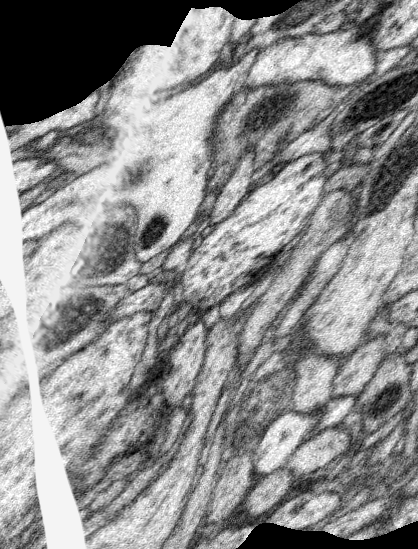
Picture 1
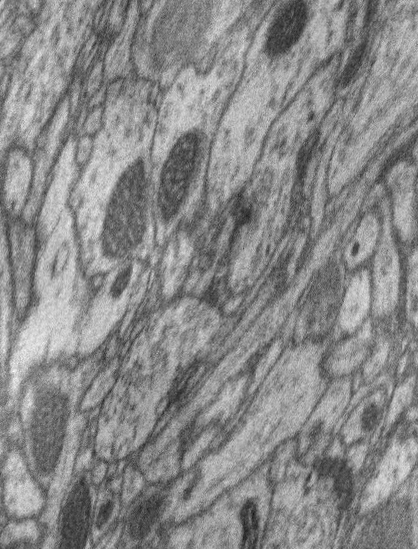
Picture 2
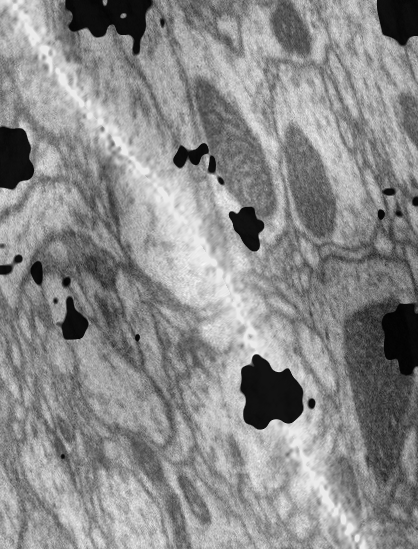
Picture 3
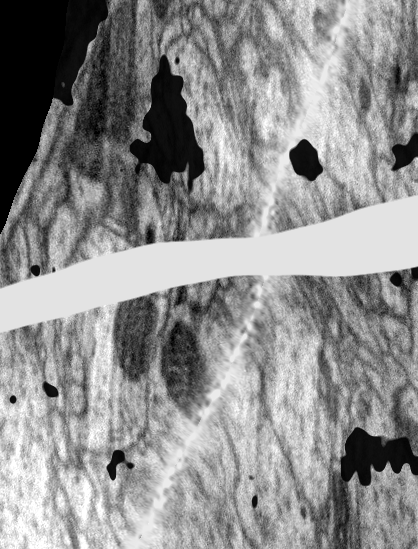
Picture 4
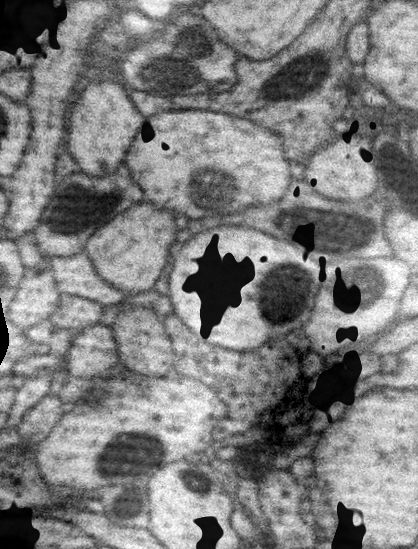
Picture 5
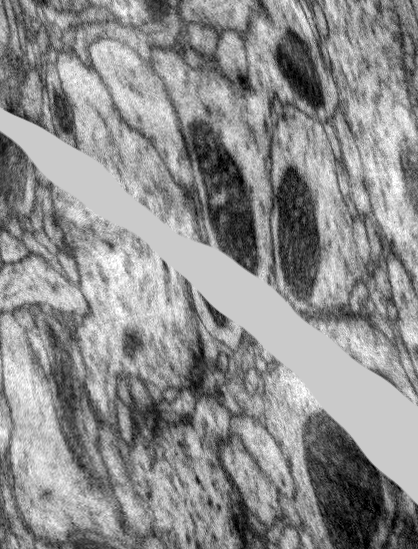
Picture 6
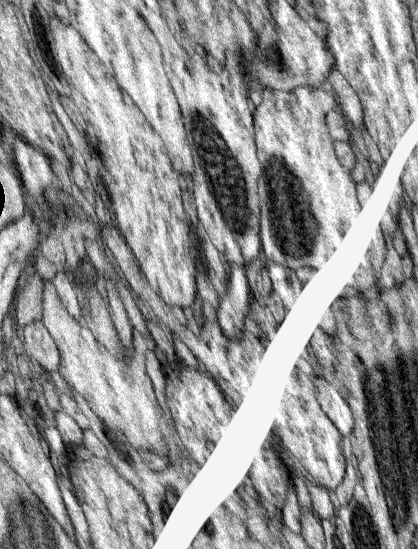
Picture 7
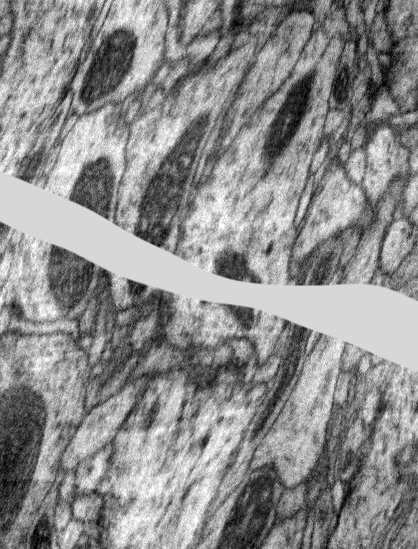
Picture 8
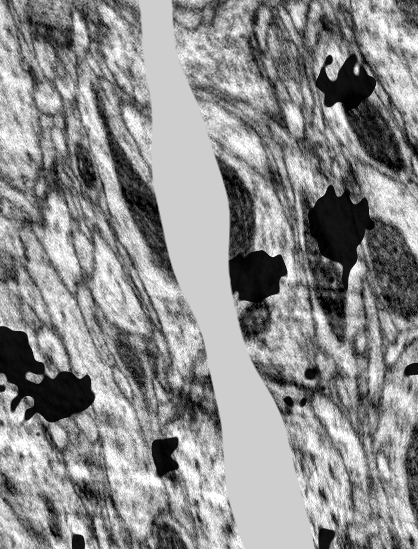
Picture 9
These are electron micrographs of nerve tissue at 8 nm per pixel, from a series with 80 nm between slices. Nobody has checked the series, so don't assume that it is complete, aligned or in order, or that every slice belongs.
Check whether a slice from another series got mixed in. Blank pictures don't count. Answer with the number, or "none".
5

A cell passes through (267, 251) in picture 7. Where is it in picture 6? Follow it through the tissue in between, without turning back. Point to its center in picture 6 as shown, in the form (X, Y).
(315, 255)

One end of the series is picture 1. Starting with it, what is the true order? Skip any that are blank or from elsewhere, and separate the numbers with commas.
1, 2, 4, 7, 3, 6, 8, 9

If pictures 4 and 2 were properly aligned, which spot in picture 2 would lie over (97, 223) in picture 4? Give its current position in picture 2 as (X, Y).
(70, 278)

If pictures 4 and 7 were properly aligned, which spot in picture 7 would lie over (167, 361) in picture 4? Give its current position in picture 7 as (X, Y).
(239, 177)

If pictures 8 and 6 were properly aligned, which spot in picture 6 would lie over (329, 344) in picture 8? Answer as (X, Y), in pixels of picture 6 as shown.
(24, 366)

